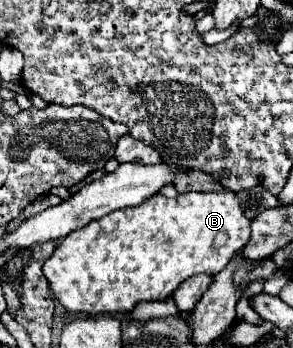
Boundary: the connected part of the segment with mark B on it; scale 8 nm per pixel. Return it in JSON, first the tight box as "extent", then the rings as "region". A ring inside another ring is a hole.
{"extent":[44,192,250,316],"region":[[[186,192],[178,198],[154,194],[140,206],[114,210],[60,240],[54,254],[44,262],[44,276],[58,302],[70,312],[104,316],[132,312],[138,302],[166,300],[186,278],[196,274],[218,274],[234,252],[250,240],[250,220],[244,216],[234,192]]]}

